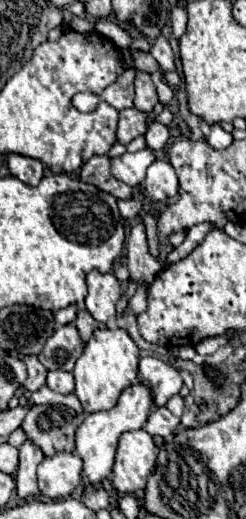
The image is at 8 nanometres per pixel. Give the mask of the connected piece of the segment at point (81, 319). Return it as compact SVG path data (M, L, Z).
M81 308L81 310L77 312L77 320L75 320L75 324L77 324L77 330L79 330L83 342L87 342L87 340L91 338L93 330L101 328L101 324L93 320L93 316L91 316L85 308Z

